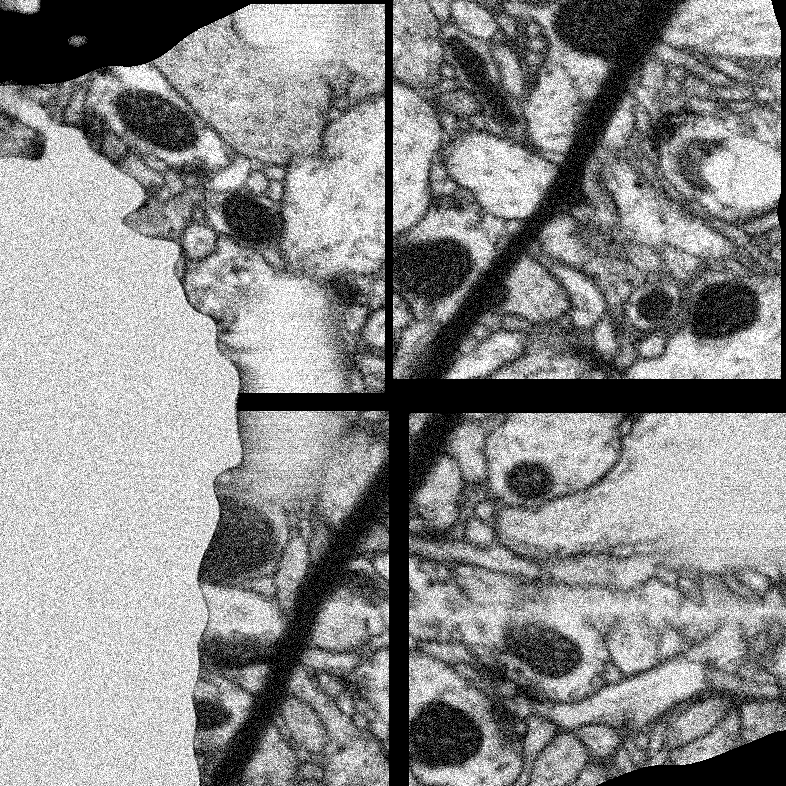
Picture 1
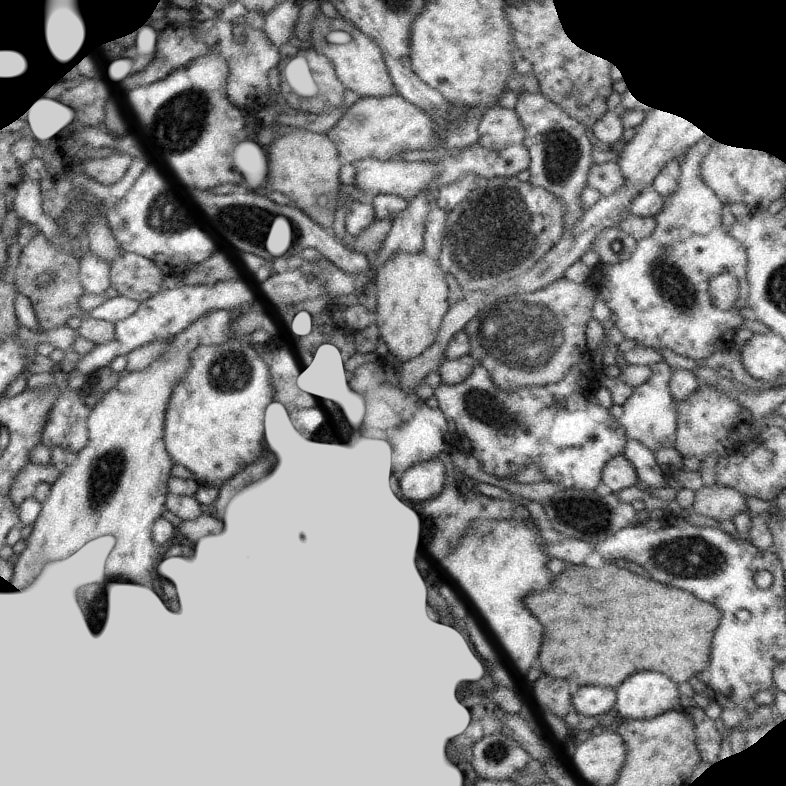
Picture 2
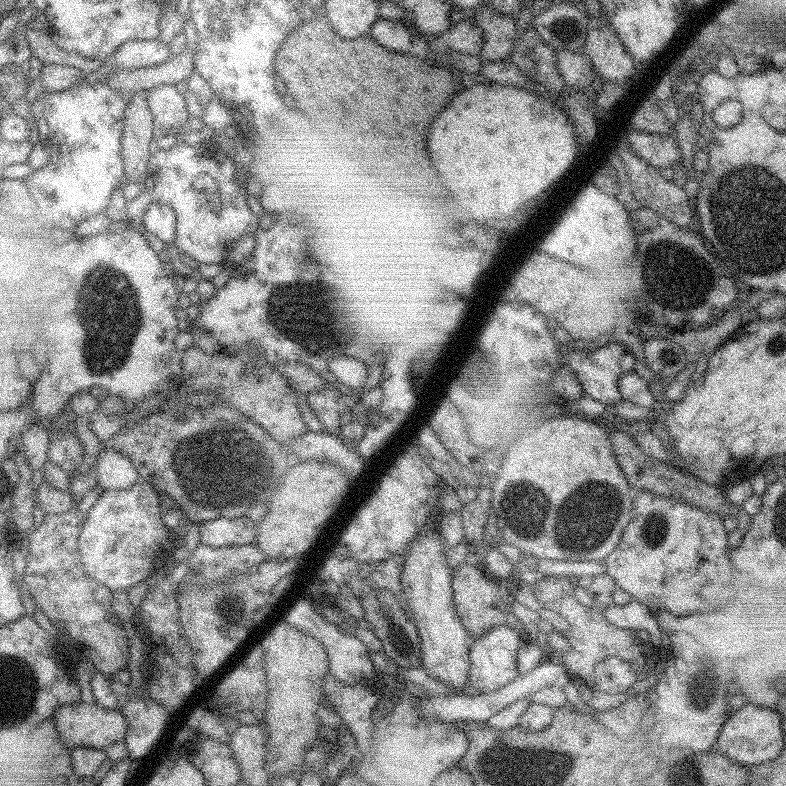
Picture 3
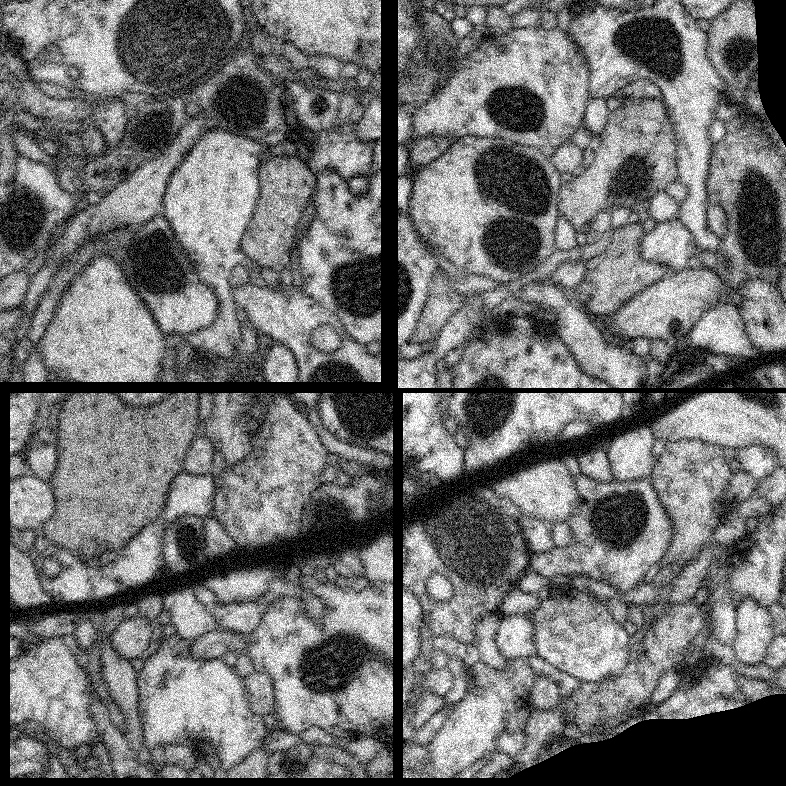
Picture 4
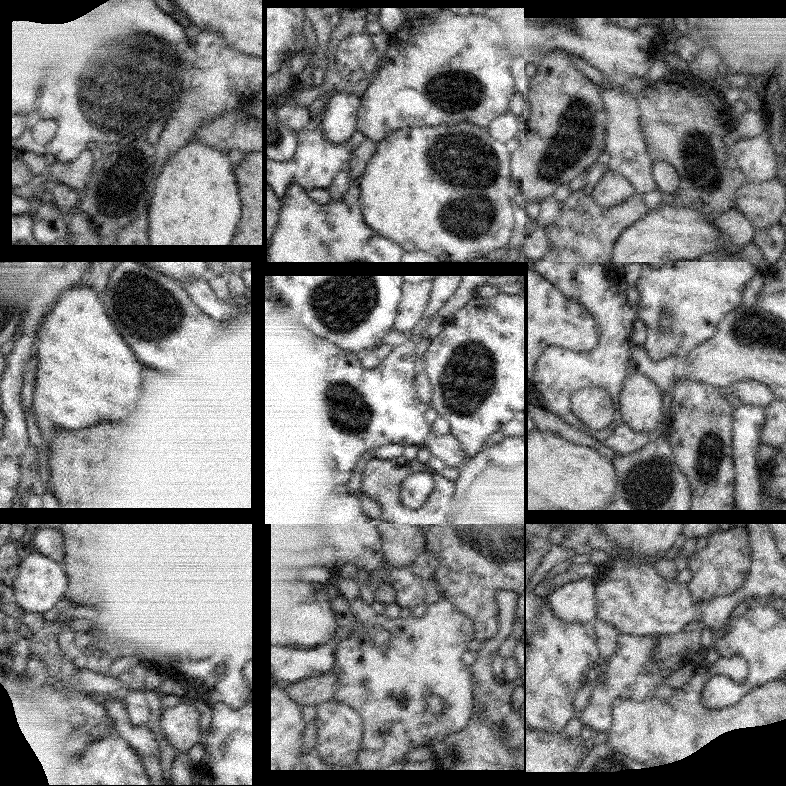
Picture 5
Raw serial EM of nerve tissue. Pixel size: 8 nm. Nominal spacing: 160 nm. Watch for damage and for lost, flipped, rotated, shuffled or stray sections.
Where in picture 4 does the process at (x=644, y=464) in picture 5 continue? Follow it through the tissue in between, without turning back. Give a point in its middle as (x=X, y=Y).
(x=617, y=532)

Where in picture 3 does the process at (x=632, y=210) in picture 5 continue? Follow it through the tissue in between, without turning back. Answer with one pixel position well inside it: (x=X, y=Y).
(x=482, y=600)

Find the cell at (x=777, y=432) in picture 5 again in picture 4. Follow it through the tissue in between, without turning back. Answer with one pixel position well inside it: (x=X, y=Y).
(x=782, y=484)

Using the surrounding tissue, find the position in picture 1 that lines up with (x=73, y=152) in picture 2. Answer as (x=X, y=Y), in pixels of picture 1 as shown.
(x=619, y=758)

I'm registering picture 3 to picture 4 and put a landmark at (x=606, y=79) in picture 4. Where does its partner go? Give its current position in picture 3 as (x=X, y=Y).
(x=675, y=632)

